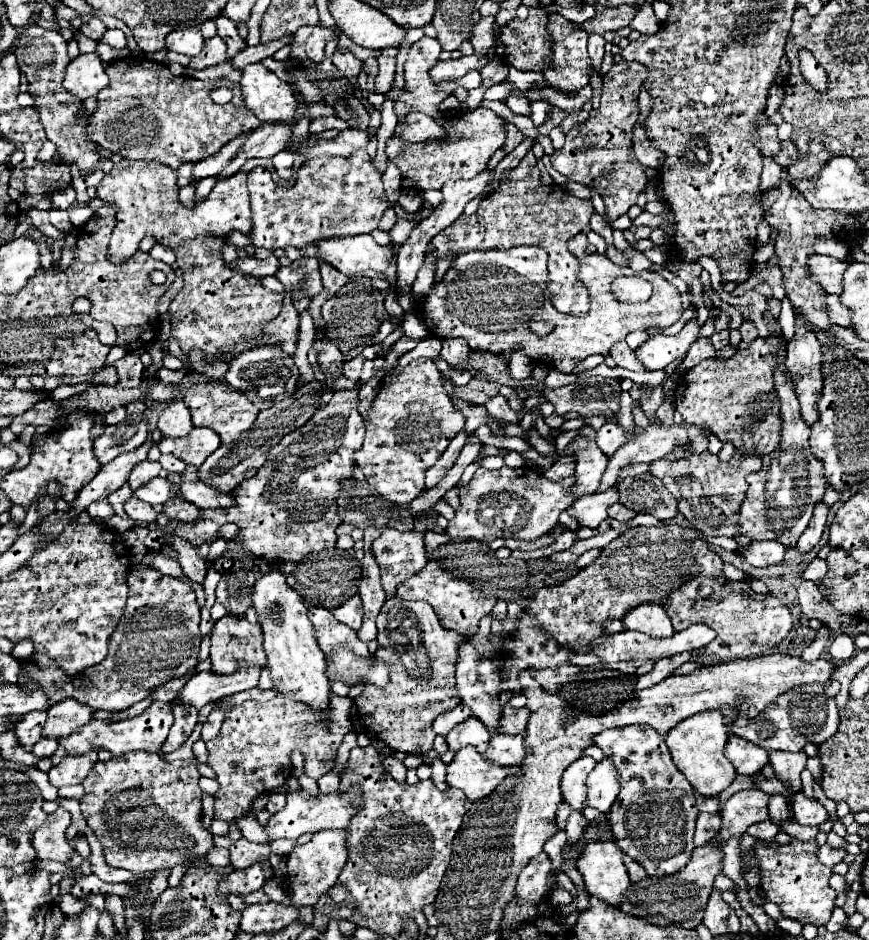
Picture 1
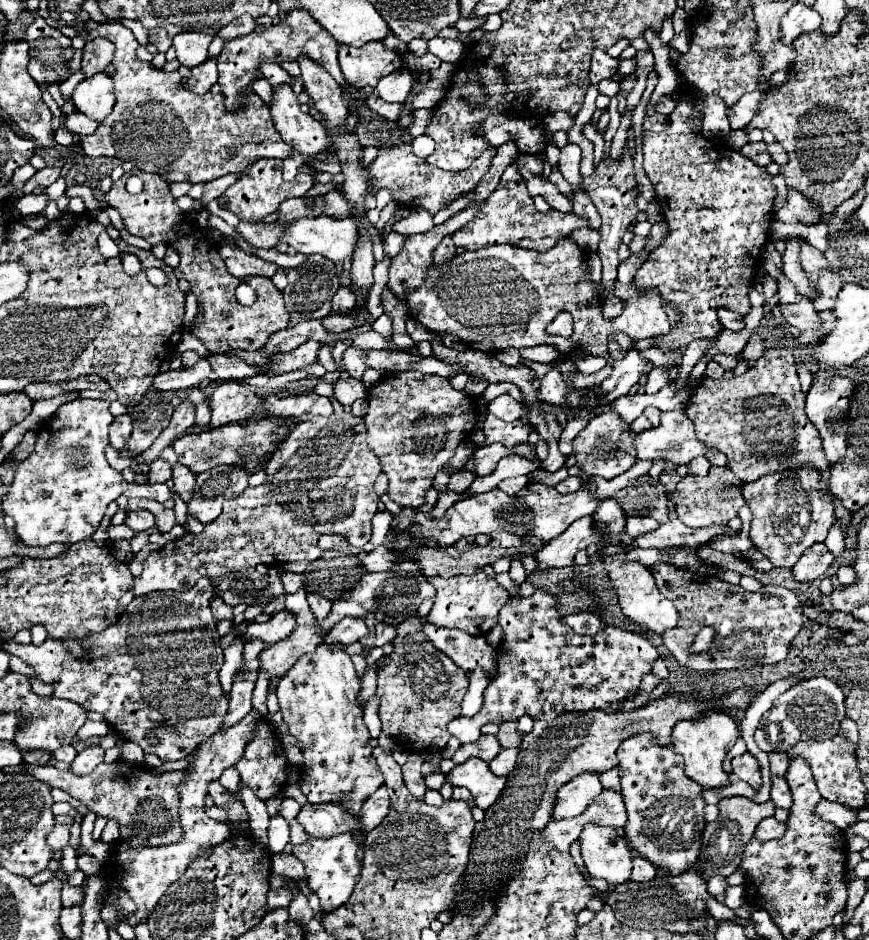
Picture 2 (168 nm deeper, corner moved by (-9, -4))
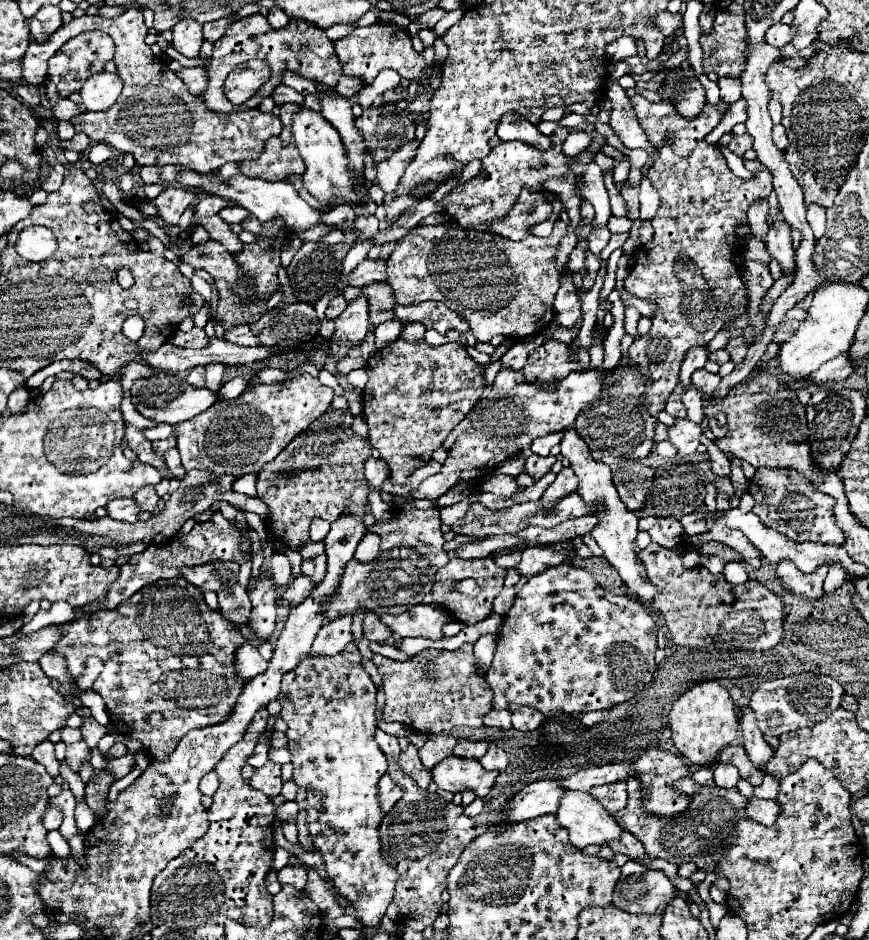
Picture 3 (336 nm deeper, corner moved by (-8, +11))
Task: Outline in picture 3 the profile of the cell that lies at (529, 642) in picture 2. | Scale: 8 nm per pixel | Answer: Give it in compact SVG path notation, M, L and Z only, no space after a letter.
M565 560L557 564L557 568L531 576L517 592L509 616L503 618L493 666L487 670L487 682L495 692L493 708L507 708L513 712L521 706L531 706L551 718L561 712L585 714L623 704L653 680L657 668L657 631L658 627L645 607L633 614L631 598L603 590L591 572Z

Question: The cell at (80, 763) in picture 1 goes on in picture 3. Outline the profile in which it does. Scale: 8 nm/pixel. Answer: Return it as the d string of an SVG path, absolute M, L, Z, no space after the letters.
M87 716L87 718L83 718L81 734L83 734L83 742L87 742L87 746L93 748L107 734L107 728L101 726L93 716Z

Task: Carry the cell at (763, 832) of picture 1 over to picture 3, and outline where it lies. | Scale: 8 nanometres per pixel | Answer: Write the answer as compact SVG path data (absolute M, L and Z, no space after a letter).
M753 796L747 804L747 816L761 822L763 826L773 826L777 814L779 814L779 804L775 800L761 800Z

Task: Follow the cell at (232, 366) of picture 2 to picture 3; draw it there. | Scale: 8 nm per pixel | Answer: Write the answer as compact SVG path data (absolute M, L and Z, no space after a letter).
M193 328L191 332L175 332L169 342L173 346L179 346L179 348L205 348L209 344L209 336L205 334L205 330L199 330L199 328Z

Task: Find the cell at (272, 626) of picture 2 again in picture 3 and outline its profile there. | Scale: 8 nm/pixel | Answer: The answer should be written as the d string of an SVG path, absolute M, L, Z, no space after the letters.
M305 574L293 578L291 584L289 584L289 588L287 588L287 592L283 594L283 604L285 606L297 606L297 604L301 604L301 600L305 600L309 596L309 592L313 590L313 586L315 584Z

